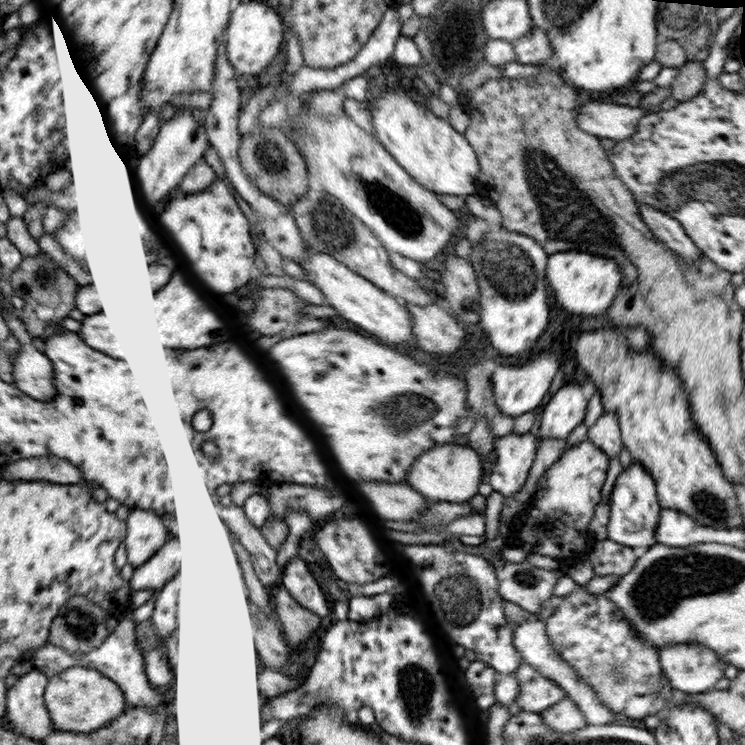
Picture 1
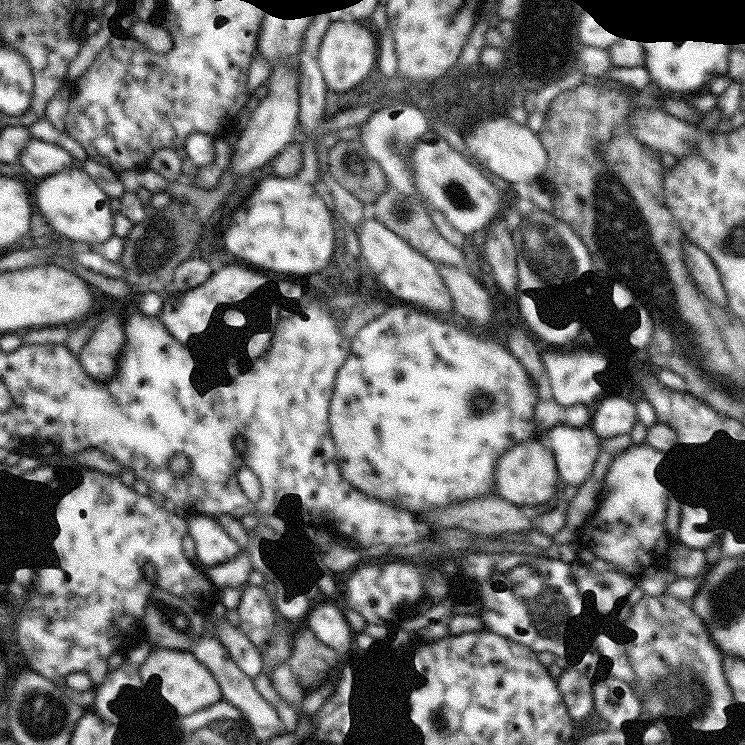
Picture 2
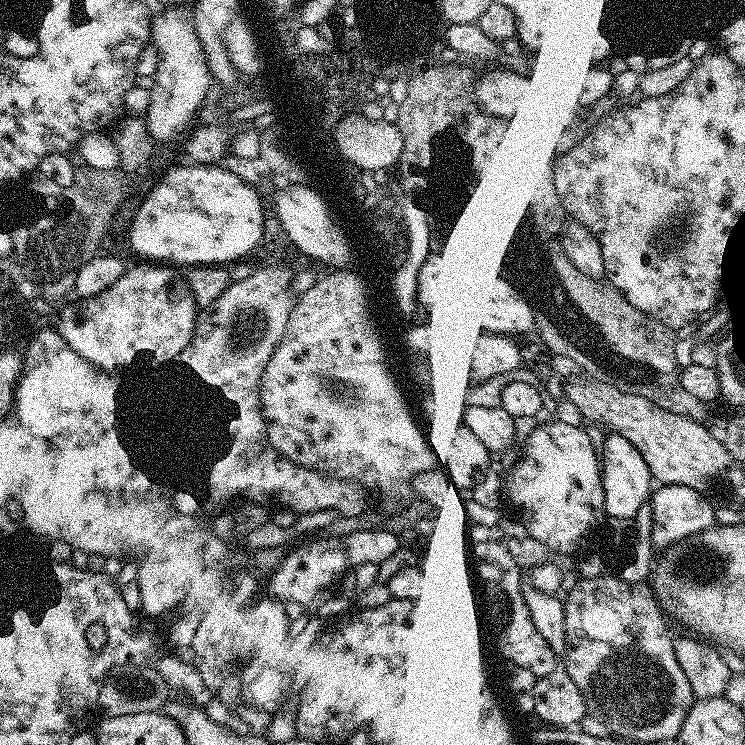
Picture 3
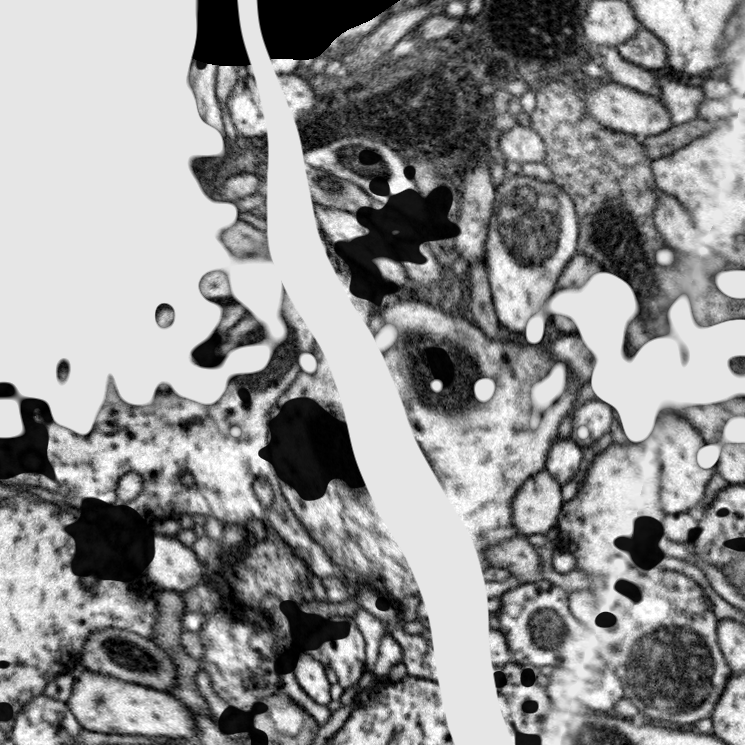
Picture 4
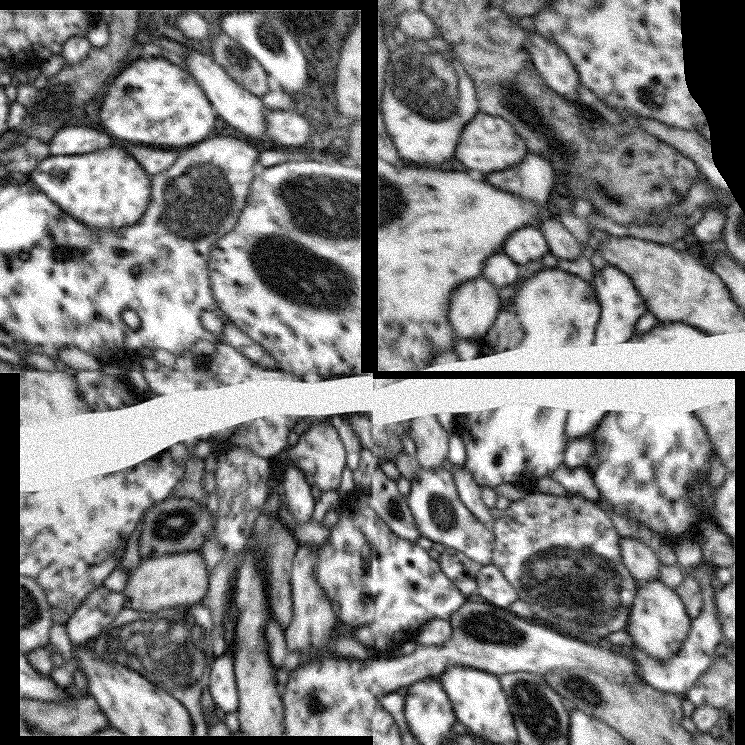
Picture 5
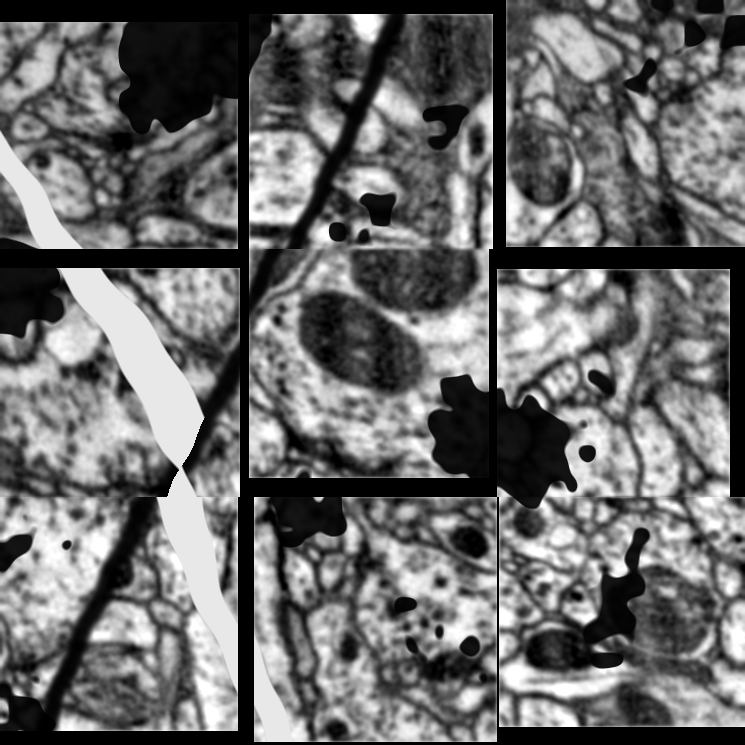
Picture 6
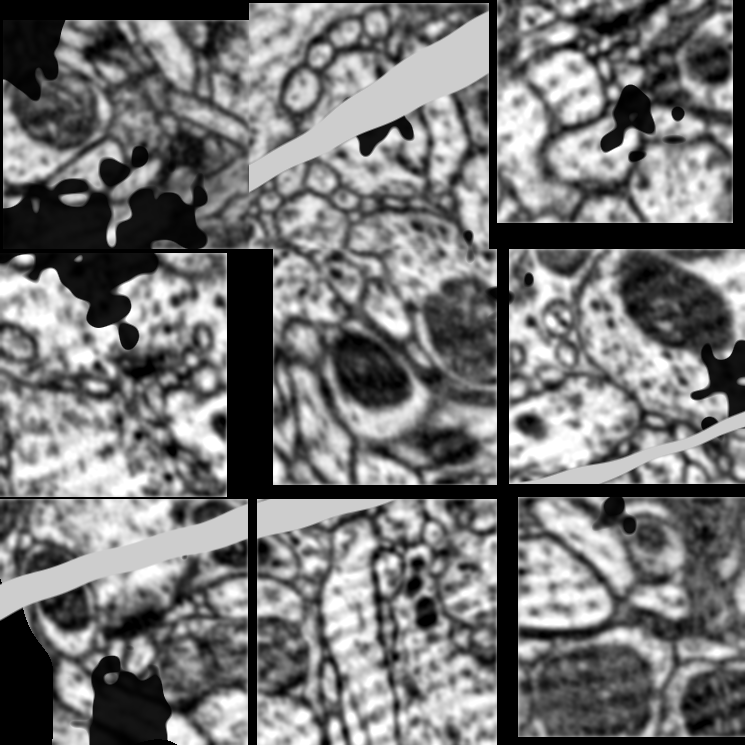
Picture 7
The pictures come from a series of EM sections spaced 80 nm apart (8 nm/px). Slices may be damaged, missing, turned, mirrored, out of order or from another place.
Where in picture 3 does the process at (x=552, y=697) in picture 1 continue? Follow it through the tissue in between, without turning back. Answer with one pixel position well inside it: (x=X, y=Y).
(x=558, y=701)

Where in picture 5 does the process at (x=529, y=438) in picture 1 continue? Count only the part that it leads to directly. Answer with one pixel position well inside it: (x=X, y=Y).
(x=501, y=270)

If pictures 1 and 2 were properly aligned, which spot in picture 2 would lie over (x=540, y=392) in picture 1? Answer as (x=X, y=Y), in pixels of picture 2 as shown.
(x=592, y=393)

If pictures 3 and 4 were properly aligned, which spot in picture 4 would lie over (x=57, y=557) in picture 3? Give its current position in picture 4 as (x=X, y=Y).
(x=70, y=502)

